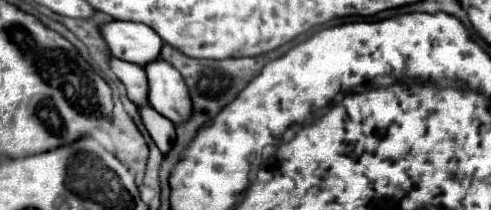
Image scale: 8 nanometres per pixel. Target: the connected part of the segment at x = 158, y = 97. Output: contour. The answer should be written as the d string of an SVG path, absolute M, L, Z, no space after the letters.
M156 60L144 70L148 74L148 96L152 108L166 116L172 124L188 122L194 108L182 74L166 64L166 60Z

